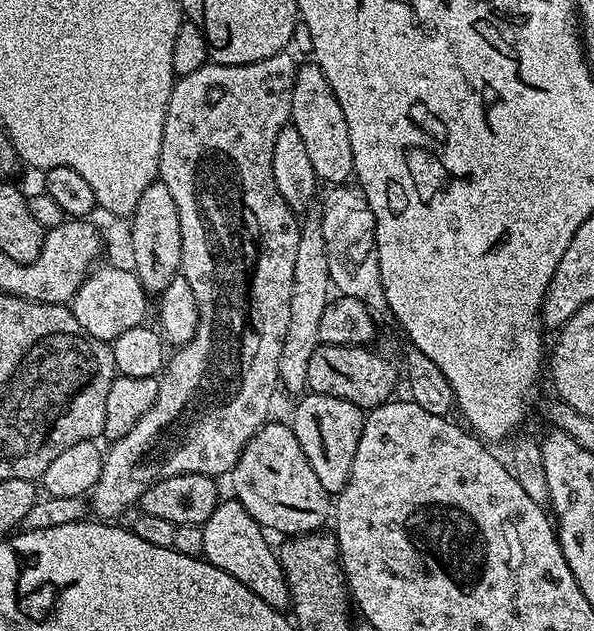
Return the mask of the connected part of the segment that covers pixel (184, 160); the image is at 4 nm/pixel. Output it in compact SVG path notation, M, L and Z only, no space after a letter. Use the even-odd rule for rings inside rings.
M289 52L271 56L267 60L259 60L242 66L218 66L206 64L199 72L191 72L187 76L177 78L173 84L171 100L167 104L167 116L163 124L163 148L161 149L161 169L159 181L167 184L171 197L175 199L175 208L179 208L179 228L183 236L183 256L179 274L184 277L194 292L195 304L198 306L197 335L185 346L176 351L177 354L168 359L163 367L157 383L157 399L155 404L127 432L123 438L118 438L104 455L105 463L99 480L91 491L91 510L98 519L113 520L116 514L121 514L125 506L136 503L141 499L149 486L156 482L167 480L168 477L185 473L199 473L210 476L228 475L237 463L237 455L241 449L255 436L255 432L264 426L270 417L269 405L273 402L273 389L279 386L279 356L283 352L283 340L287 336L287 324L291 316L291 284L295 276L295 252L299 249L298 215L279 196L279 188L275 188L275 172L271 172L271 152L275 152L275 136L281 129L290 125L291 119L291 88L297 75L298 63L293 62ZM207 86L213 86L211 100L207 104Z

